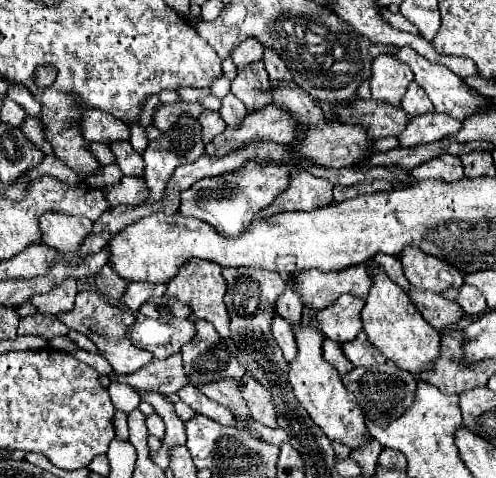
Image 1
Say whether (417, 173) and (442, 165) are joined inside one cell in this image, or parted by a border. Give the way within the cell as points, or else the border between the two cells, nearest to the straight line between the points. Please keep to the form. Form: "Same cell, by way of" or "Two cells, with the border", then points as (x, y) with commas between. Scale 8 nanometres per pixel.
Same cell, by way of (430, 172)

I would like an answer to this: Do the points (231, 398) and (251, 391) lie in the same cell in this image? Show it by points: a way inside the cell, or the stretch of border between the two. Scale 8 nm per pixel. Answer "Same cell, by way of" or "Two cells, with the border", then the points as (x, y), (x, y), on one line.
Two cells, with the border (239, 381), (240, 397), (243, 397), (244, 403), (247, 405), (248, 408), (249, 416), (251, 416), (253, 420)

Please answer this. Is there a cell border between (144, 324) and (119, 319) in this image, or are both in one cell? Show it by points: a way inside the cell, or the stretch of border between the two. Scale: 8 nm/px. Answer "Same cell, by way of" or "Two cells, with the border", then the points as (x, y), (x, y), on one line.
Two cells, with the border (134, 313), (134, 324), (128, 327), (127, 336), (137, 348), (153, 354), (154, 359)

